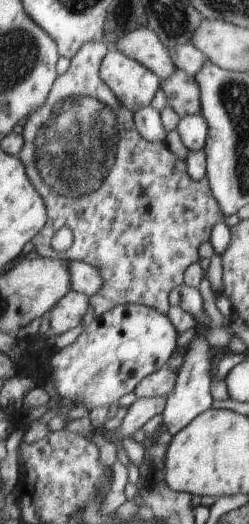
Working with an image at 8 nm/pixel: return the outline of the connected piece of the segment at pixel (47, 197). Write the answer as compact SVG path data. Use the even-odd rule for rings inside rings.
M87 42L75 54L75 57L70 60L67 72L57 76L45 105L31 114L28 117L28 122L25 122L21 135L24 140L24 146L18 158L25 168L29 182L33 184L33 187L42 197L46 212L48 213L45 227L32 239L32 242L35 245L35 251L41 257L60 259L67 262L82 261L96 267L102 273L103 287L90 298L90 305L93 305L93 308L95 308L95 316L102 316L118 305L134 304L144 305L159 311L160 314L167 315L171 308L169 294L175 288L184 285L185 270L188 270L191 264L199 261L199 246L210 240L213 228L219 222L224 221L224 213L217 200L213 197L209 182L206 179L194 182L189 177L186 162L173 154L165 142L157 141L151 143L139 135L134 124L134 114L126 110L115 97L115 94L101 81L100 67L107 52L107 46L103 42ZM63 226L67 226L69 230L73 231L73 245L66 252L57 252L51 247L51 239Z

